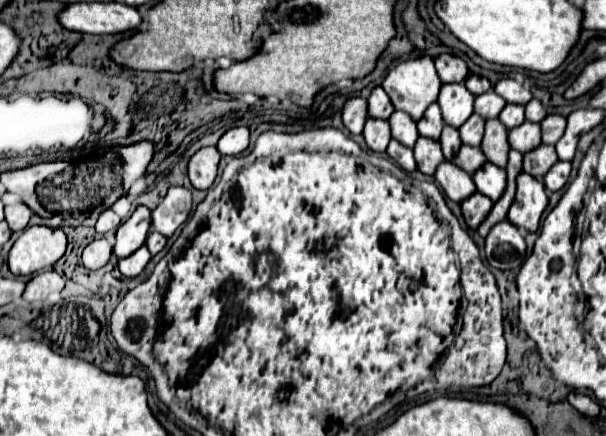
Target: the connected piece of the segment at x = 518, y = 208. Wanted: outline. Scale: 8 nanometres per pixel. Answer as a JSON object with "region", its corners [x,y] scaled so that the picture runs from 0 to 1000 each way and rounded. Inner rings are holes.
{"region":[[[860,394],[853,404],[853,445],[837,486],[837,505],[873,532],[883,532],[889,500],[903,472],[903,459],[906,454],[899,427],[893,427],[893,413]]]}

